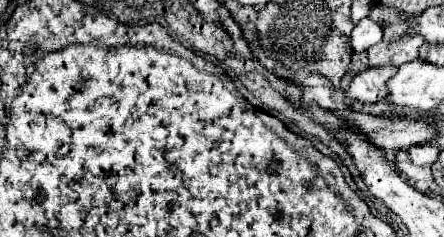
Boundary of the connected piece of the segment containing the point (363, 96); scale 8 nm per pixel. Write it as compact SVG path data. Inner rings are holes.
M381 66L381 68L367 68L359 72L347 88L347 96L355 98L363 104L377 104L379 100L387 98L385 82L397 72L395 66Z

